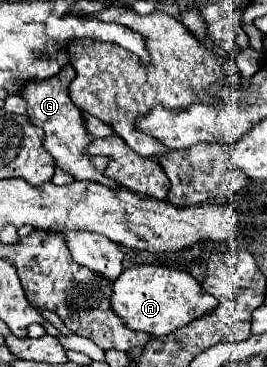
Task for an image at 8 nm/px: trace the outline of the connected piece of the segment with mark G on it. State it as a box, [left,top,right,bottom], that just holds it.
[20,67,122,189]

